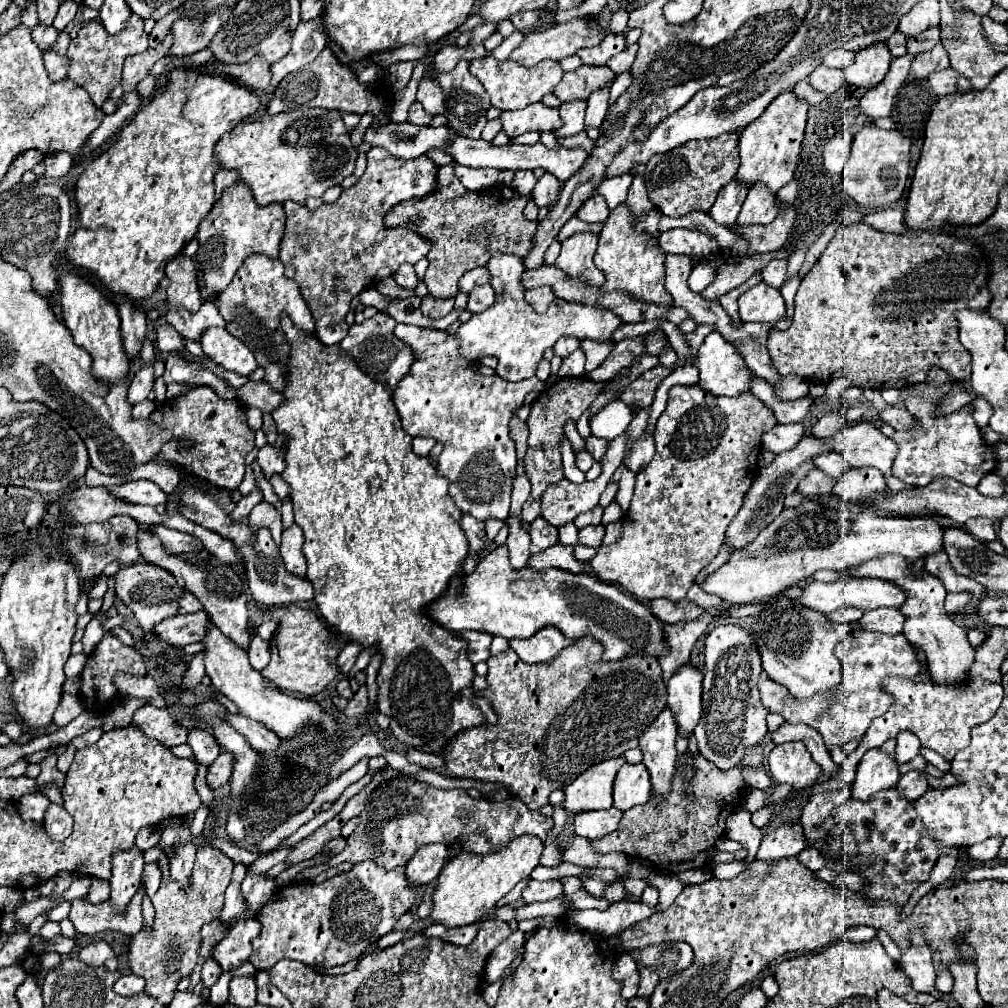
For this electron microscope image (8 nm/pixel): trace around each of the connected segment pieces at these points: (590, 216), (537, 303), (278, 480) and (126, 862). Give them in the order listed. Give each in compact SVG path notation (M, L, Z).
M601 194L591 196L577 212L577 218L583 222L605 222L609 218L609 206Z
M541 286L535 290L525 290L525 300L533 306L535 312L543 314L549 308L549 304L555 300L555 294L549 286Z
M275 474L275 476L271 478L271 484L273 484L275 494L277 494L281 500L289 498L289 486L287 486L287 482L285 482L285 480L283 480L279 474Z
M133 846L129 852L113 852L113 876L111 876L111 902L119 912L129 904L131 896L141 886L143 872L143 852Z

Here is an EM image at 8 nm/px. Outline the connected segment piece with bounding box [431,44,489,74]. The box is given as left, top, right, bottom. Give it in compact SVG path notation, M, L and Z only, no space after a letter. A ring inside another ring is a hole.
M449 44L449 46L445 46L445 48L441 48L437 54L435 54L435 58L433 58L433 70L431 72L435 72L435 74L439 74L439 72L449 72L449 70L453 70L455 68L455 64L459 62L459 60L475 60L475 58L483 58L483 56L487 56L489 52L483 48L483 44L479 44L477 48L459 48L459 46L455 46L455 44Z

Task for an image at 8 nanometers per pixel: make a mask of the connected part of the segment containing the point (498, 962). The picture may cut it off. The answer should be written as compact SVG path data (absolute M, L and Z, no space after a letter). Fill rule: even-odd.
M519 930L513 932L503 944L499 944L491 952L487 966L485 966L485 980L487 982L503 978L503 970L507 970L511 966L511 962L515 960L517 948L523 948L523 934L519 934Z

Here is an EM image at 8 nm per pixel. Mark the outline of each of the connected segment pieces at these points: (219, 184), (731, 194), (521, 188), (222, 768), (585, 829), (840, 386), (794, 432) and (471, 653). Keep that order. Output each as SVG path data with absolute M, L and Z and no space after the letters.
M219 168L219 172L215 174L215 194L217 194L217 198L221 196L221 192L223 192L227 186L235 184L237 180L239 180L237 172L229 172L229 168Z
M733 178L727 186L721 188L713 208L709 210L711 218L717 222L717 224L723 224L723 226L733 226L735 220L737 220L737 214L741 210L741 204L747 196L747 188L745 184L737 184L737 178Z
M515 170L515 176L513 176L513 182L511 186L519 192L519 194L529 194L535 186L537 178L533 176L531 170Z
M221 754L207 772L207 784L211 788L219 788L221 784L227 784L233 772L233 756L231 754Z
M615 806L607 810L593 810L593 812L579 812L575 814L575 834L595 840L601 838L613 830L617 830L617 824L621 820L623 812Z
M835 378L833 382L829 382L829 384L827 384L825 400L831 400L831 402L841 400L843 390L845 390L845 388L849 388L849 386L853 386L853 382L851 382L851 380L847 380L847 378Z
M803 424L797 426L775 426L771 432L761 437L761 447L764 450L771 450L775 454L791 450L799 440L805 436Z
M469 630L469 632L459 632L457 636L465 638L465 642L467 642L467 658L473 664L483 662L483 660L489 658L489 646L491 646L491 640L493 640L491 634Z

